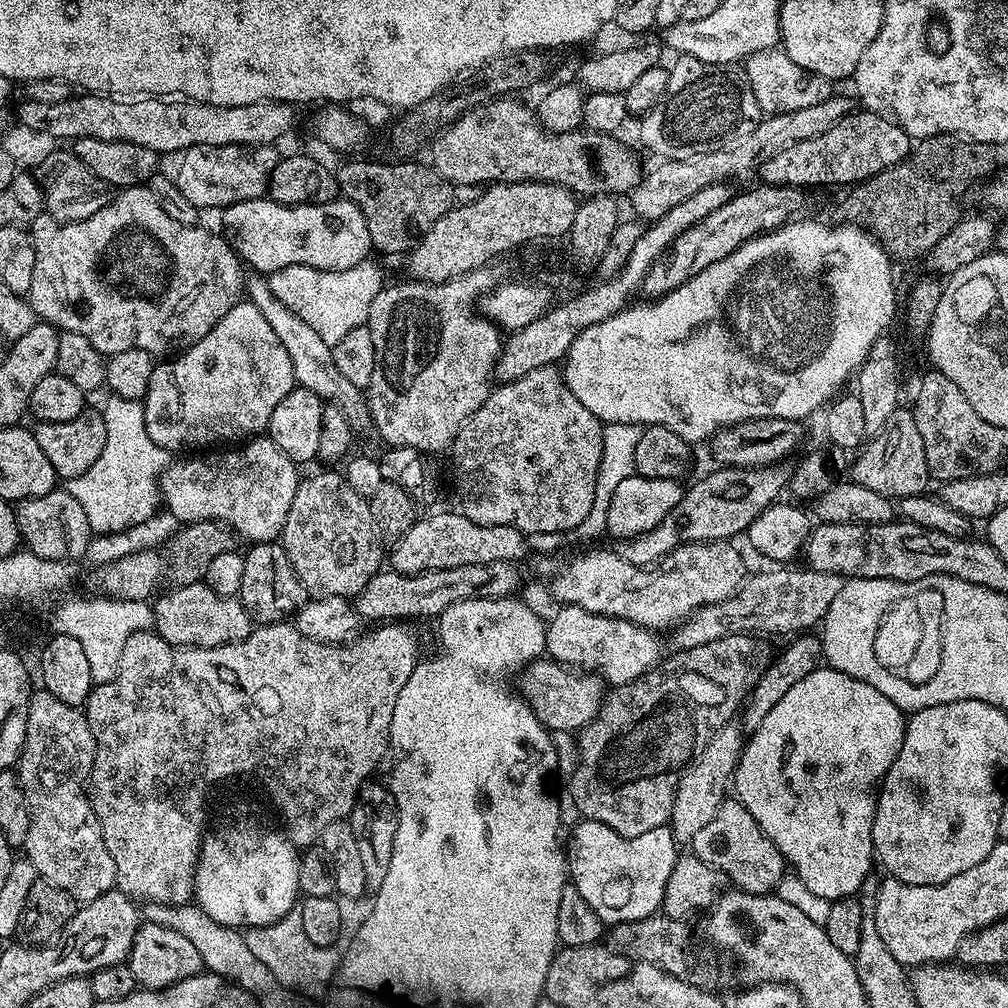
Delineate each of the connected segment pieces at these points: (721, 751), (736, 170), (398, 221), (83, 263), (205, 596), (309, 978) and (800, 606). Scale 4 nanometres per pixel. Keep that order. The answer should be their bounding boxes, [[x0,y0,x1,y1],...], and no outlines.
[[670,722,746,842],[630,94,853,222],[335,158,454,256],[26,186,246,358],[152,582,254,648],[245,906,342,996],[672,566,845,649]]

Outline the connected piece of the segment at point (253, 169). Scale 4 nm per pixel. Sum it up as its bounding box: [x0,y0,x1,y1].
[174,144,282,210]

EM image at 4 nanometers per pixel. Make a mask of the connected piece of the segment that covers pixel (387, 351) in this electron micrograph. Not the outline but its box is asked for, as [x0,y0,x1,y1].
[366,267,502,454]

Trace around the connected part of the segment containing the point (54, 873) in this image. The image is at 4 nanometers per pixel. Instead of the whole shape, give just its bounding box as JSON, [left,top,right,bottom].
[18,690,116,902]

